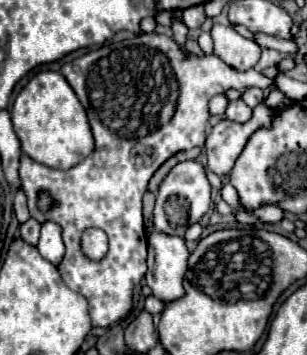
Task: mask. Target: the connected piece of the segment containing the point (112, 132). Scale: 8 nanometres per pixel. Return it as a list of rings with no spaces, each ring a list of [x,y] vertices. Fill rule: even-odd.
[[[140,33],[140,35],[134,37],[134,39],[126,39],[126,41],[120,41],[120,43],[110,43],[110,45],[104,45],[104,47],[100,47],[100,49],[88,51],[86,55],[82,55],[82,57],[70,61],[70,63],[64,63],[62,69],[60,69],[60,73],[66,77],[66,81],[70,83],[70,87],[74,89],[74,93],[78,95],[82,107],[84,107],[86,113],[88,113],[88,121],[90,121],[90,127],[92,127],[92,133],[94,133],[94,139],[96,139],[96,149],[94,149],[94,153],[90,153],[84,161],[80,161],[76,167],[72,167],[72,169],[68,169],[68,171],[50,169],[50,167],[46,167],[46,165],[36,163],[36,161],[32,161],[30,157],[22,155],[22,159],[20,159],[20,179],[22,179],[22,189],[24,189],[26,197],[28,197],[30,215],[32,215],[38,223],[54,221],[54,223],[58,223],[58,225],[62,227],[62,241],[64,241],[64,245],[66,245],[66,255],[64,255],[64,259],[62,259],[62,263],[60,263],[60,267],[58,267],[58,271],[60,271],[60,275],[62,275],[62,281],[64,281],[72,291],[78,291],[78,293],[82,293],[82,295],[86,297],[92,325],[94,325],[94,327],[108,327],[108,325],[112,325],[112,323],[116,323],[116,321],[120,321],[120,319],[124,319],[124,317],[128,315],[128,311],[132,309],[132,289],[134,289],[134,285],[136,285],[136,283],[144,277],[144,273],[146,273],[146,233],[144,233],[142,199],[144,193],[146,193],[146,189],[148,189],[148,181],[150,181],[150,177],[154,175],[154,171],[156,171],[166,159],[170,159],[172,155],[176,155],[178,151],[188,151],[188,149],[192,149],[192,147],[202,147],[202,145],[204,145],[204,139],[206,139],[206,123],[208,123],[208,119],[210,119],[208,101],[210,101],[214,95],[226,93],[228,89],[238,89],[240,93],[244,93],[248,87],[266,89],[266,87],[272,87],[272,85],[274,85],[274,79],[268,79],[264,73],[258,73],[256,69],[236,71],[236,69],[228,67],[224,61],[220,61],[216,55],[204,55],[204,57],[188,55],[188,57],[184,57],[182,49],[176,45],[176,41],[174,41],[172,37],[168,37],[168,35],[158,35],[158,33]],[[42,189],[50,191],[52,197],[54,197],[54,201],[56,201],[54,209],[50,209],[48,213],[42,213],[42,211],[38,209],[38,191],[42,191]],[[88,227],[100,227],[100,229],[104,229],[106,235],[108,235],[108,239],[110,239],[110,251],[108,251],[108,255],[106,255],[100,263],[92,263],[90,259],[86,259],[84,253],[82,253],[82,249],[80,249],[80,235],[82,235],[82,231],[88,229]]]

